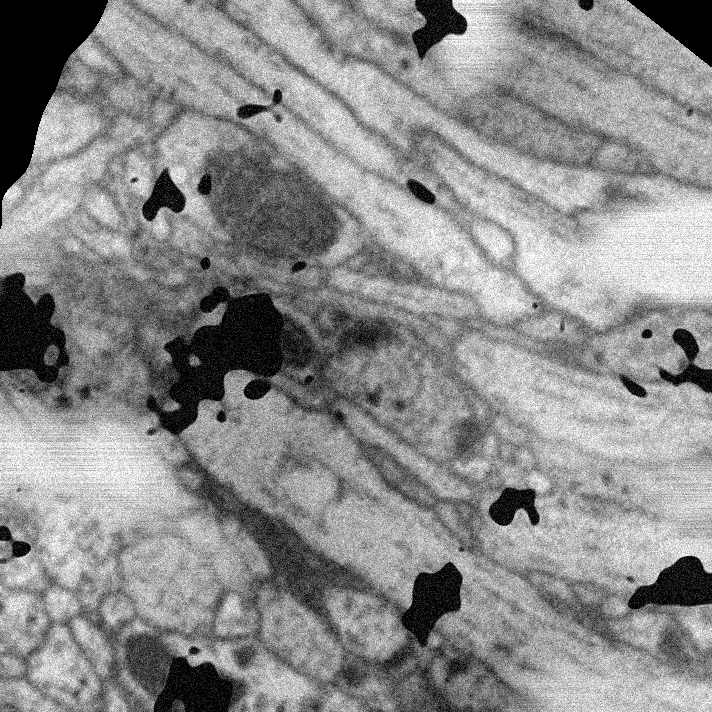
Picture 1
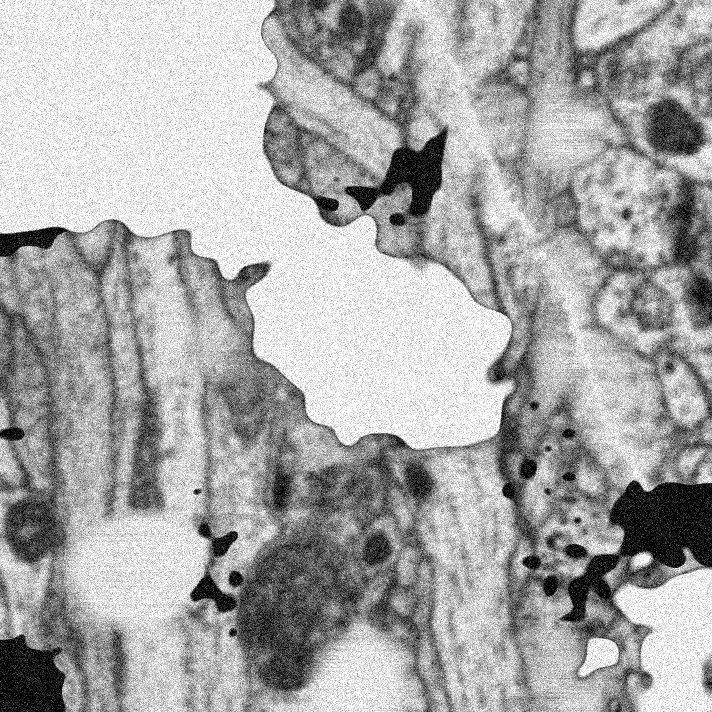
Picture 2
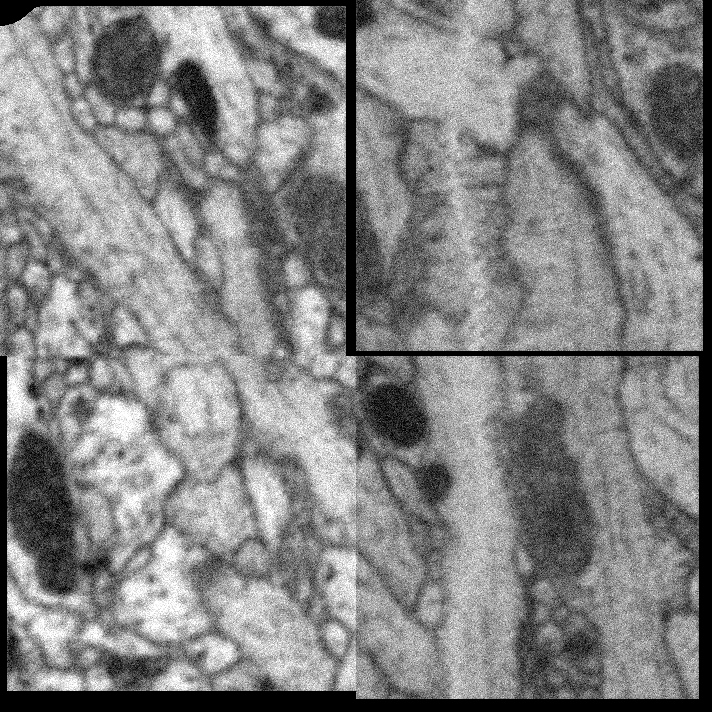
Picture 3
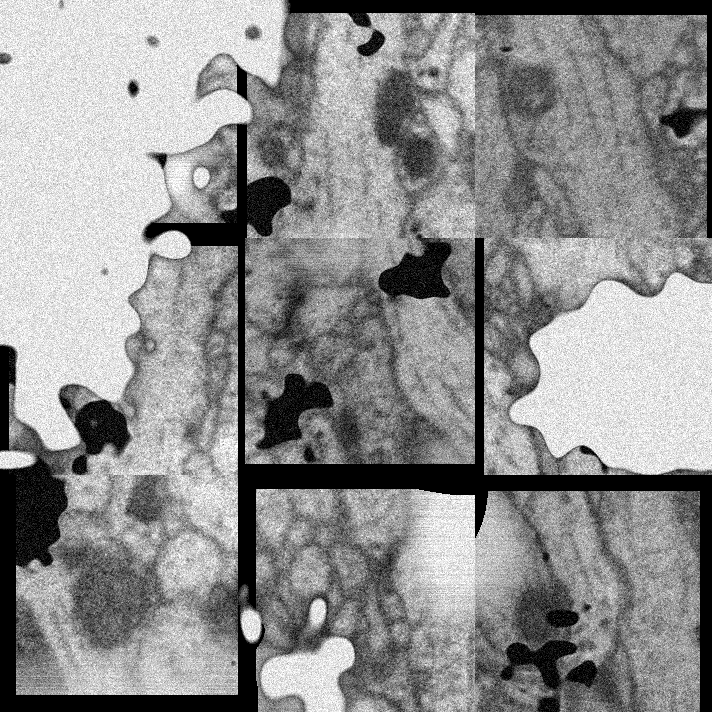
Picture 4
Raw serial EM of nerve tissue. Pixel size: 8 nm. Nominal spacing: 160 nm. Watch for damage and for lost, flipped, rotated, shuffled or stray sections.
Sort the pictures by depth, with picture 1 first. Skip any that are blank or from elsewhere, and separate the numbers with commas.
1, 2, 3, 4

